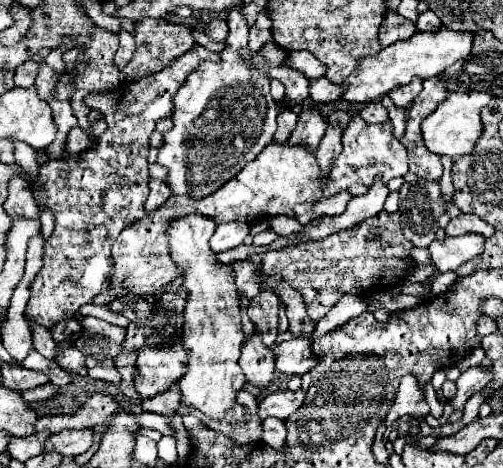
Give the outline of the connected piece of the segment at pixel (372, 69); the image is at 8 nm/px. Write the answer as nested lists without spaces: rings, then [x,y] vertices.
[[[441,26],[437,32],[415,32],[409,40],[395,42],[375,56],[361,58],[359,68],[345,78],[347,90],[343,98],[349,102],[369,102],[397,86],[409,84],[415,76],[421,80],[431,78],[449,68],[451,64],[455,64],[457,60],[465,60],[471,52],[471,44],[473,32],[455,32],[445,26]]]

